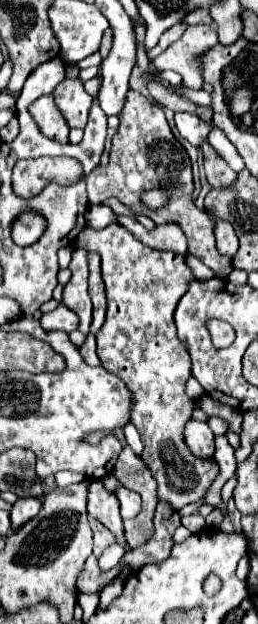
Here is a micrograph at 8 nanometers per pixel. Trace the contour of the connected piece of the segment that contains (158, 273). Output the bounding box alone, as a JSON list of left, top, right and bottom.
[76,223,220,511]

